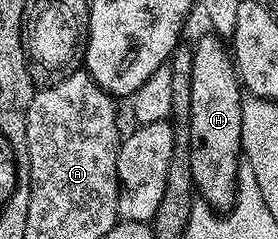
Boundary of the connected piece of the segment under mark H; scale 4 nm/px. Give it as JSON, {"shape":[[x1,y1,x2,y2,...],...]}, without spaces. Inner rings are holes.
{"shape":[[214,35,194,42,192,51,192,119,189,130,191,141,191,178,195,184,194,192,216,211,226,211,235,202,237,187,237,167,241,160,241,119,243,118,244,90,241,88,239,74,235,71,233,54,220,38]]}

